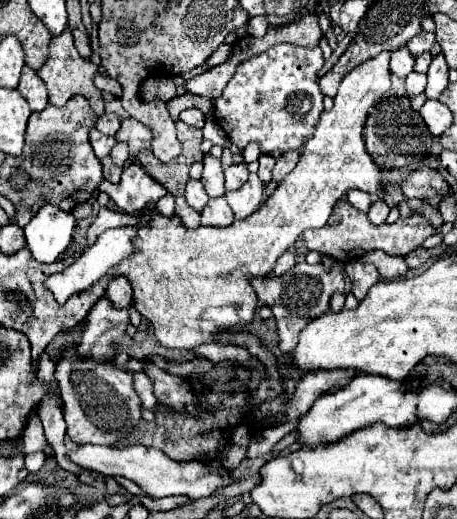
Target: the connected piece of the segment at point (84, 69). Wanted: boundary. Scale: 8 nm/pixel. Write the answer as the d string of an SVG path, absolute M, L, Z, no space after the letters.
M65 28L63 34L59 34L59 36L55 36L55 38L51 40L51 44L49 44L49 58L47 58L45 66L43 66L37 74L39 74L39 76L43 78L43 82L47 84L49 104L53 104L53 106L63 106L71 96L81 94L81 96L85 96L85 98L89 100L89 104L91 104L91 108L95 110L97 116L105 114L105 110L103 110L103 96L101 96L101 92L95 88L95 84L93 84L93 78L99 74L99 64L93 62L93 58L83 58L83 56L77 52L69 28Z

